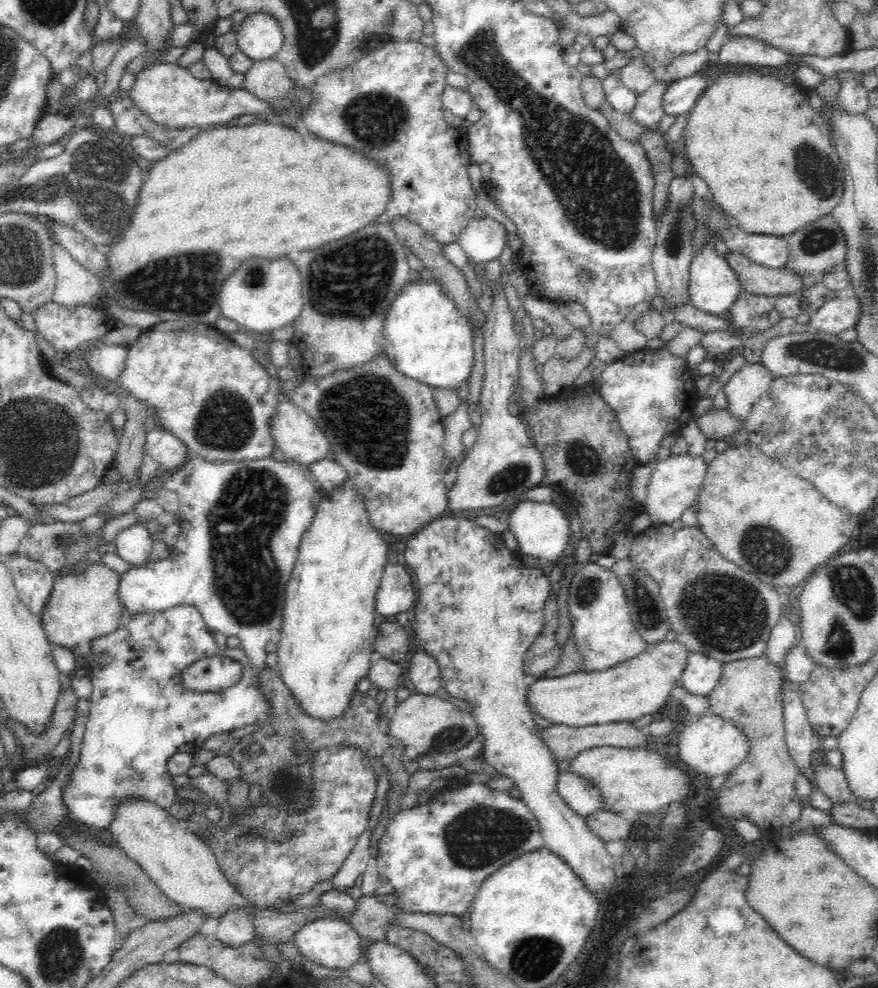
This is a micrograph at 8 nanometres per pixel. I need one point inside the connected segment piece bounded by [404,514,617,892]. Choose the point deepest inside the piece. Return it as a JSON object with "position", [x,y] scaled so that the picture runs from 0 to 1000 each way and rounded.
{"position":[546,616]}

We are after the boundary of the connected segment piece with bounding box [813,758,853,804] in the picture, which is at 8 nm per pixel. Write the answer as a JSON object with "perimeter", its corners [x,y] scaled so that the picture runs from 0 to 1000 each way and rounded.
{"perimeter":[[[941,767],[937,771],[927,775],[927,796],[931,795],[948,813],[972,813],[968,805],[968,797],[964,785],[957,777],[949,776]]]}

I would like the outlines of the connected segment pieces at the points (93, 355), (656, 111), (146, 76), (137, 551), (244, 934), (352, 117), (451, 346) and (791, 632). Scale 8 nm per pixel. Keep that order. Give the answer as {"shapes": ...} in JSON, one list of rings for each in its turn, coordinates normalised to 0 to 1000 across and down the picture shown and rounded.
{"shapes":[[[[109,347],[98,363],[107,380],[116,380],[131,391],[136,391],[136,381],[142,373],[147,351]]],[[[745,83],[731,95],[726,96],[726,103],[715,116],[732,130],[747,131],[749,121],[756,117],[754,93],[759,87],[761,84]]],[[[174,64],[154,74],[153,78],[153,85],[145,96],[150,100],[150,104],[166,114],[173,123],[196,131],[226,129],[231,133],[243,128],[251,128],[278,115],[310,117],[314,110],[322,108],[298,102],[285,96],[276,88],[254,88],[240,80],[221,79],[213,69],[204,69],[200,64]]],[[[155,528],[133,540],[128,558],[146,570],[146,575],[161,574],[171,567],[175,545],[162,528]]],[[[262,919],[257,925],[248,927],[245,946],[262,957],[276,957],[290,945],[287,924],[279,919]]],[[[446,40],[409,58],[396,71],[364,78],[354,91],[356,104],[346,111],[341,108],[333,120],[343,119],[360,139],[405,151],[417,161],[437,169],[444,177],[444,211],[478,228],[502,247],[521,244],[526,232],[541,221],[543,209],[542,195],[533,179],[538,162],[532,136],[513,128],[506,119],[503,98],[509,86],[508,67],[492,47],[478,41]]],[[[494,283],[466,284],[458,289],[453,301],[446,305],[437,326],[436,342],[438,356],[449,373],[465,383],[478,386],[492,393],[519,393],[531,387],[540,368],[539,330],[522,314],[519,308],[506,298],[503,290]]],[[[890,622],[884,634],[878,638],[877,646],[875,646],[875,651],[867,664],[890,676],[899,656],[910,650],[909,639],[908,633],[900,630],[895,623]]]]}

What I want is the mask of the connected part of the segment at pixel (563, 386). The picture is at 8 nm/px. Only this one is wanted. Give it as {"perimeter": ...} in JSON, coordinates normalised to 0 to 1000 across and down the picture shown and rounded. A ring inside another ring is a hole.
{"perimeter":[[[669,351],[655,363],[629,361],[614,377],[620,403],[636,401],[651,392],[661,377],[677,364],[675,361],[677,354]]]}

